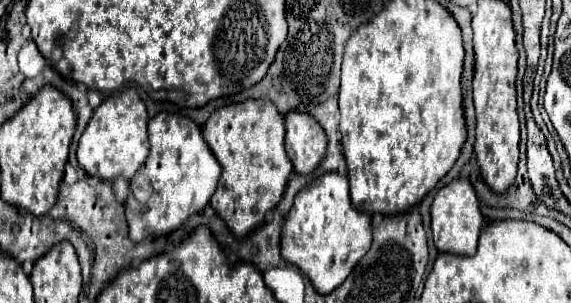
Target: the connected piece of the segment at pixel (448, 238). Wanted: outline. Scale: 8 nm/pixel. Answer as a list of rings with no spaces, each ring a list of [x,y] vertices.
[[[453,179],[449,185],[441,187],[431,205],[431,229],[433,241],[439,251],[457,253],[457,255],[473,255],[477,251],[479,231],[483,225],[483,215],[479,211],[479,199],[469,179]]]

